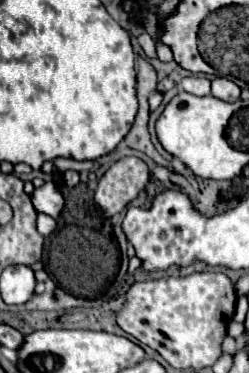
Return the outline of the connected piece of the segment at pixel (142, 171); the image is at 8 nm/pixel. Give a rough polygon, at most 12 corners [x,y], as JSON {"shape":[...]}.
{"shape":[[136,156],[112,164],[98,180],[94,204],[120,214],[148,184]]}

